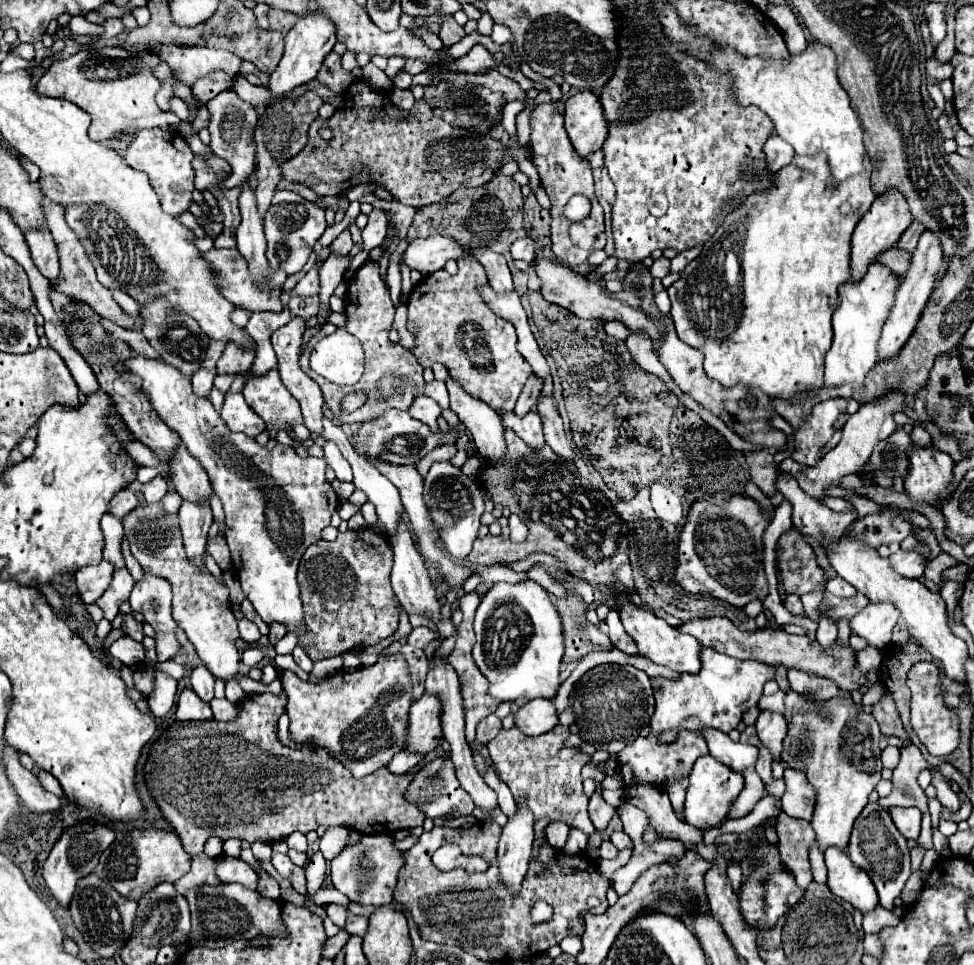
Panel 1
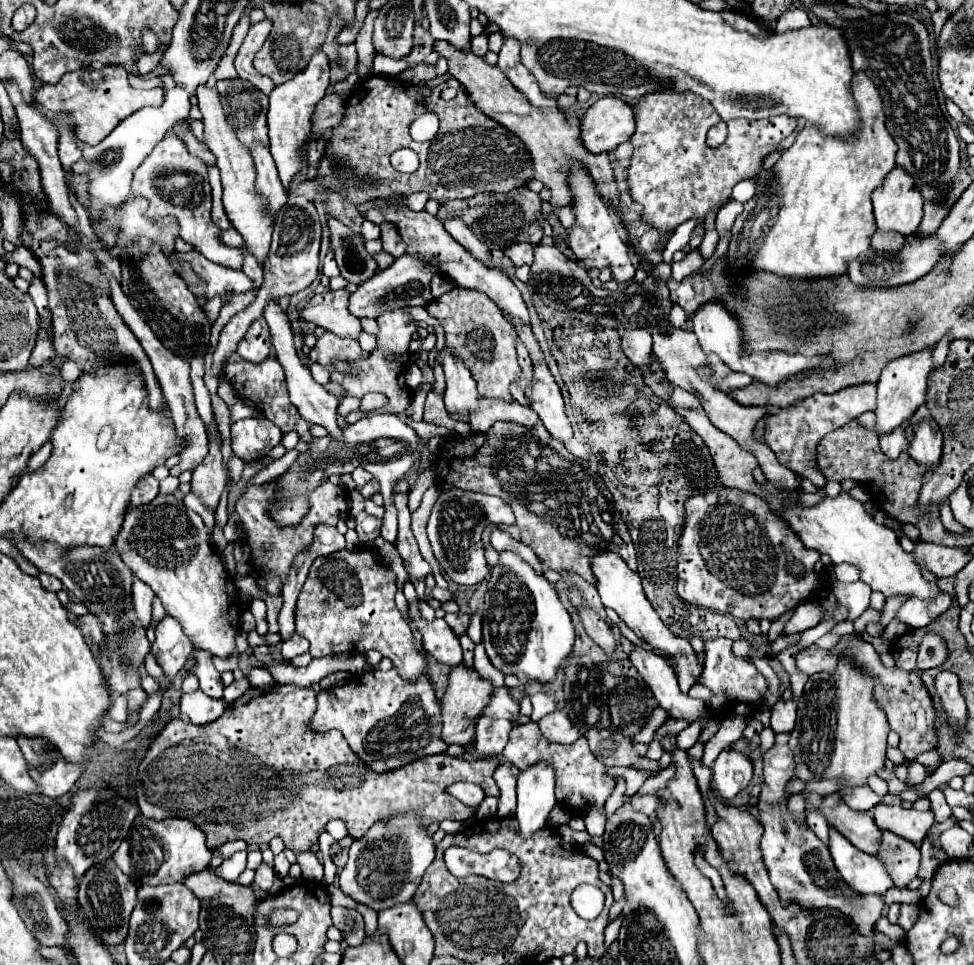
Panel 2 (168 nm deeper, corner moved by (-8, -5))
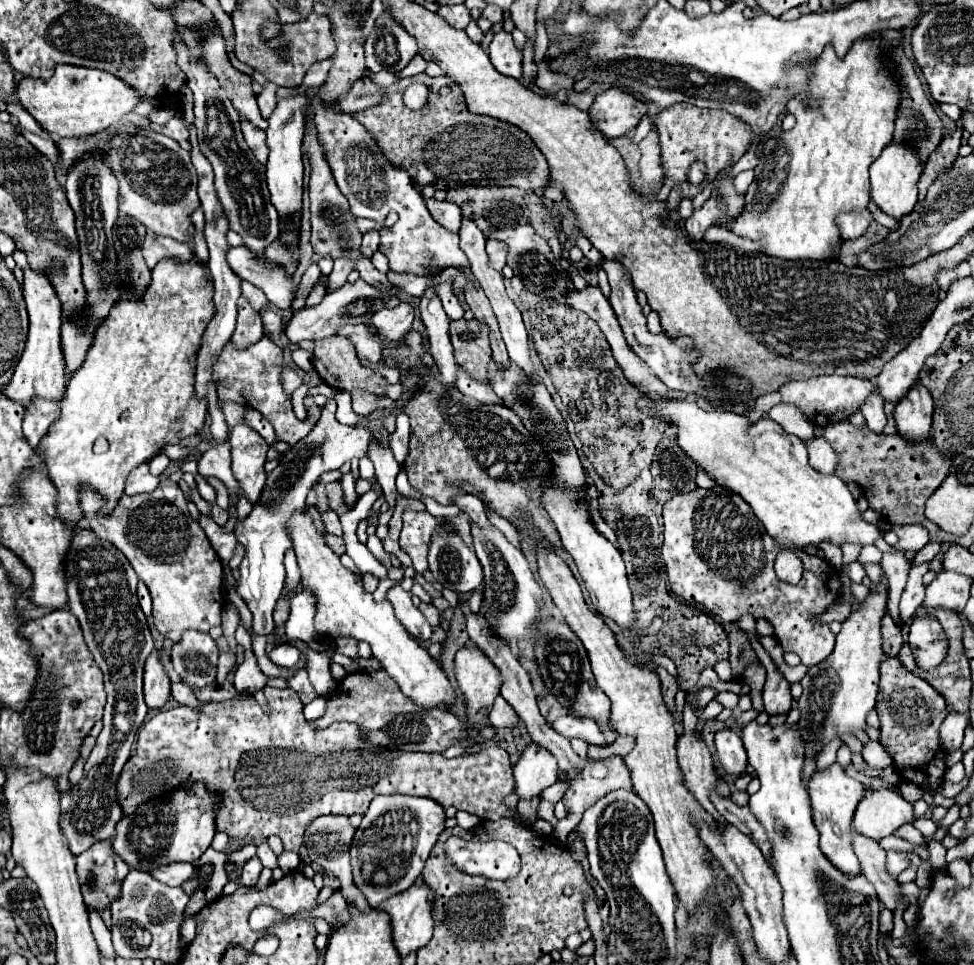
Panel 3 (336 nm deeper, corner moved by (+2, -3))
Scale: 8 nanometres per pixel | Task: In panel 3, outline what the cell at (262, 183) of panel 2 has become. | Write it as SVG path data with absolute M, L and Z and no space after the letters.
M241 119L241 131L243 131L243 137L245 137L249 149L253 151L253 155L261 164L265 165L269 154L265 147L265 133L261 129L253 127L251 123L245 123L245 119Z

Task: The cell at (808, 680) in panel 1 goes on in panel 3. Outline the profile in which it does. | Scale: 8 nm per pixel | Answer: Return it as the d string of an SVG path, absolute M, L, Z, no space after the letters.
M721 485L671 497L663 505L663 521L665 539L661 553L675 597L689 605L703 607L723 621L737 621L747 613L755 619L763 617L773 625L773 635L783 651L797 653L807 667L813 667L831 655L835 635L827 625L809 617L823 613L827 605L839 597L839 573L825 579L811 571L829 569L831 565L825 559L797 551L805 565L803 579L797 585L779 581L773 571L773 561L779 551L777 543L767 535L751 507L737 493Z

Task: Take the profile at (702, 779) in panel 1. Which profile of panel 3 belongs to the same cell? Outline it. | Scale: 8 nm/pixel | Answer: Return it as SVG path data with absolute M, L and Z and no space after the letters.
M723 729L715 735L715 749L717 749L717 763L719 763L719 773L729 773L729 775L741 775L747 767L747 753L743 747L741 737L731 731Z

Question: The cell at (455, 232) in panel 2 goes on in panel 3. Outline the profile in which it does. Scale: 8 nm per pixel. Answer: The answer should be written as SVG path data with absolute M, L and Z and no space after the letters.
M427 199L425 205L427 205L429 213L433 215L433 219L435 219L441 227L445 227L445 229L449 229L449 231L453 231L453 233L459 231L459 227L461 227L461 211L459 211L459 207L457 207L455 203Z

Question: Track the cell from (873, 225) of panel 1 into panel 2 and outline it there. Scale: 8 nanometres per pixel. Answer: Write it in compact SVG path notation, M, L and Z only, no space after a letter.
M895 165L873 193L873 209L879 231L899 231L911 235L923 217L923 197L905 169Z

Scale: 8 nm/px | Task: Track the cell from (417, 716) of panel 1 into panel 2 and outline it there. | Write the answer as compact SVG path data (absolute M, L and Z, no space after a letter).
M463 663L457 665L451 671L449 687L445 697L441 699L441 709L443 709L443 741L447 743L457 743L457 745L467 745L473 741L475 735L475 721L481 717L483 709L487 707L487 701L491 699L493 693L493 683L485 677L481 677L475 667L465 667Z

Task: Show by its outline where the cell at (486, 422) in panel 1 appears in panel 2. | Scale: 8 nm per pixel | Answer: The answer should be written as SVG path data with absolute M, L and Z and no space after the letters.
M443 347L437 361L443 365L445 381L447 381L447 389L445 389L447 411L457 415L467 415L471 409L479 405L477 383L471 377L471 371L467 371L461 357L447 347Z

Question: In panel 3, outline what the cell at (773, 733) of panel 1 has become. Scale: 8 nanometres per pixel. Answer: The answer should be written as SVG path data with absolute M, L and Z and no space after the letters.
M747 633L747 635L749 635L753 651L757 653L759 661L767 669L767 681L765 681L765 687L763 687L765 713L767 715L787 715L791 711L791 707L793 707L793 697L789 693L789 681L785 681L783 675L775 669L773 661L765 653L765 649L761 647L757 635L755 633Z

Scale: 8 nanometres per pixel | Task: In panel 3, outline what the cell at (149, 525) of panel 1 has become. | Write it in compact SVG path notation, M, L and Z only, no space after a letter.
M161 481L159 487L153 493L141 493L141 495L123 495L113 509L111 515L101 517L97 515L103 499L93 493L93 491L83 491L81 493L81 509L85 513L85 519L89 521L89 529L95 531L95 535L103 541L109 541L115 545L131 563L135 569L139 581L143 581L151 593L153 599L153 621L155 627L161 635L177 643L181 635L189 629L195 631L209 631L211 627L221 625L221 611L225 605L225 595L223 595L223 567L219 555L213 551L207 535L199 527L199 523L191 517L189 513L189 503L179 489L177 483L173 481Z

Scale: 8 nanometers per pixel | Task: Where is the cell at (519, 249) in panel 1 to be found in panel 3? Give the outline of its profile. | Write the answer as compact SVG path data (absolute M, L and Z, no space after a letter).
M497 239L487 241L487 255L489 255L489 263L493 263L493 269L501 271L505 267L507 253L509 253L509 247L503 241L497 241Z

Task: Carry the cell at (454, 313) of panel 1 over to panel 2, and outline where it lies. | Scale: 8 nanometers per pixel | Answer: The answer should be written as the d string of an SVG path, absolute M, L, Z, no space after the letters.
M453 287L449 293L435 299L427 307L427 311L435 319L439 319L445 329L447 345L463 359L467 369L473 373L479 395L511 401L509 385L521 377L521 367L517 363L515 351L517 333L513 325L499 313L499 307L485 293Z

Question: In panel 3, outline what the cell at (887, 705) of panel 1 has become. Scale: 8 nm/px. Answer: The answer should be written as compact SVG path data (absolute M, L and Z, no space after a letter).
M889 657L881 663L877 713L881 719L879 743L893 757L899 775L905 781L925 787L925 791L937 791L945 773L945 755L939 753L939 725L947 715L945 699L925 679L907 671L897 657Z

